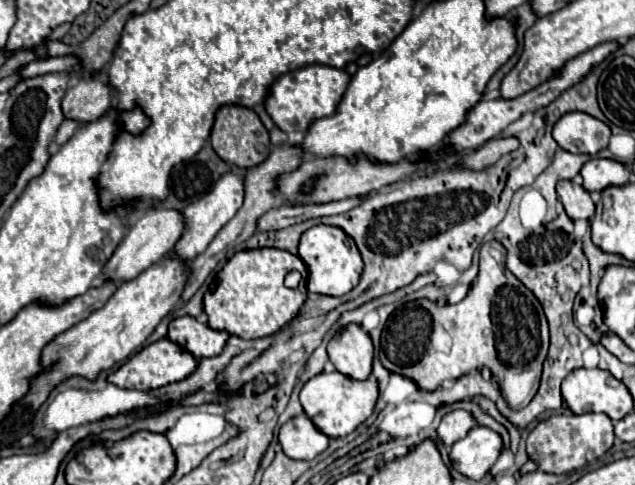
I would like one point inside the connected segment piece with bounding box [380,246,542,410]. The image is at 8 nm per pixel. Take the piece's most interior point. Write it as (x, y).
(497, 326)

